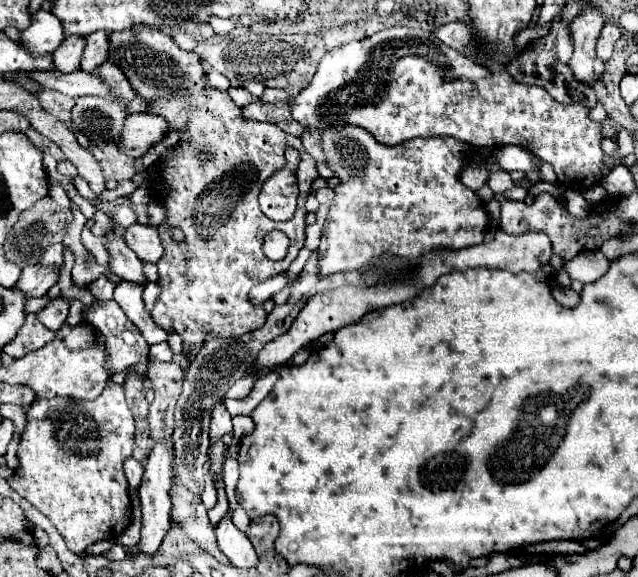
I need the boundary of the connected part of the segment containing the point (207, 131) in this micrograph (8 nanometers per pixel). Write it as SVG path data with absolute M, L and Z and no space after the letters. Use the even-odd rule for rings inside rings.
M142 28L140 32L112 32L112 34L110 34L110 40L112 40L112 52L110 52L110 58L108 58L108 60L120 64L120 68L122 68L124 74L128 76L128 80L130 80L134 92L136 92L140 98L144 98L146 102L150 102L150 112L164 116L164 118L168 120L168 124L170 124L170 130L180 130L180 132L182 132L182 134L180 134L180 142L178 142L178 150L176 150L176 154L174 154L174 158L168 160L168 162L162 166L162 170L158 170L158 182L162 182L164 186L168 186L168 188L174 190L174 192L170 192L168 200L164 202L166 212L168 212L168 218L166 218L166 222L158 228L158 232L160 232L162 238L170 236L170 240L172 240L172 230L174 230L174 228L180 228L182 234L184 234L184 242L174 242L174 240L172 240L172 242L162 242L162 244L164 244L164 256L158 260L158 272L162 274L162 278L166 280L166 284L172 288L172 294L170 294L170 296L168 296L168 294L160 294L160 296L158 296L156 308L152 310L152 318L154 318L154 322L156 322L158 326L162 326L166 332L170 332L170 330L178 332L178 334L182 336L182 342L188 344L188 348L192 348L192 358L194 358L196 352L198 352L198 348L202 348L202 342L204 342L206 332L216 334L216 336L222 336L222 338L240 338L242 334L252 332L252 330L256 330L256 328L260 328L260 326L264 324L266 312L264 312L262 306L256 308L256 306L250 302L248 292L250 292L256 284L260 284L260 282L264 282L264 280L276 276L276 274L280 274L282 270L286 270L286 266L290 266L290 262L296 258L298 250L304 246L304 240L306 240L306 232L304 232L304 230L306 230L306 208L304 208L304 204L306 204L308 194L312 192L312 182L314 182L316 178L320 178L320 174L318 174L318 162L304 150L302 140L300 140L298 136L292 136L292 134L284 132L282 128L278 128L278 126L274 126L274 124L268 124L268 122L254 122L254 120L242 118L240 108L230 100L228 92L220 92L220 90L214 90L214 88L206 88L206 84L204 84L204 68L202 68L202 64L200 64L198 54L186 52L186 50L178 48L178 44L176 44L168 34L164 34L164 32L160 32L160 30L154 30L154 28ZM286 146L294 146L294 148L300 152L300 164L298 164L298 170L296 170L298 190L300 190L298 210L296 210L296 214L294 214L294 218L292 218L290 222L274 222L274 220L270 220L270 218L266 218L266 216L262 214L262 210L260 210L260 206L258 206L258 194L260 194L262 184L264 184L274 172L278 172L278 170L282 170L282 168L286 166L286 158L284 158L284 148L286 148ZM272 230L282 230L282 232L290 238L290 248L288 248L286 258L284 258L282 262L270 260L270 258L264 254L264 250L262 250L264 236L266 236L268 232L272 232Z

